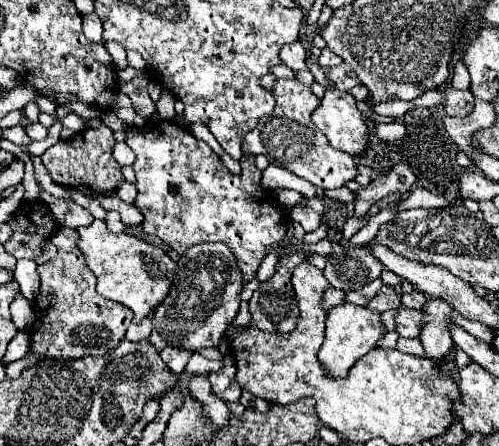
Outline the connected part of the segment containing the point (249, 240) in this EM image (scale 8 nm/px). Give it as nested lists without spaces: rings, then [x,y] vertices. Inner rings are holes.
[[[148,120],[142,128],[136,126],[126,128],[126,144],[136,154],[134,170],[136,170],[138,198],[134,204],[144,214],[142,230],[146,234],[158,236],[178,256],[200,242],[222,242],[236,256],[238,268],[244,274],[244,282],[254,280],[262,258],[274,246],[286,240],[288,220],[290,220],[272,193],[260,184],[262,172],[256,168],[254,156],[242,156],[240,160],[242,174],[234,176],[226,170],[222,160],[212,152],[212,148],[206,142],[194,138],[186,126],[180,126],[170,120],[156,120],[156,122]]]

